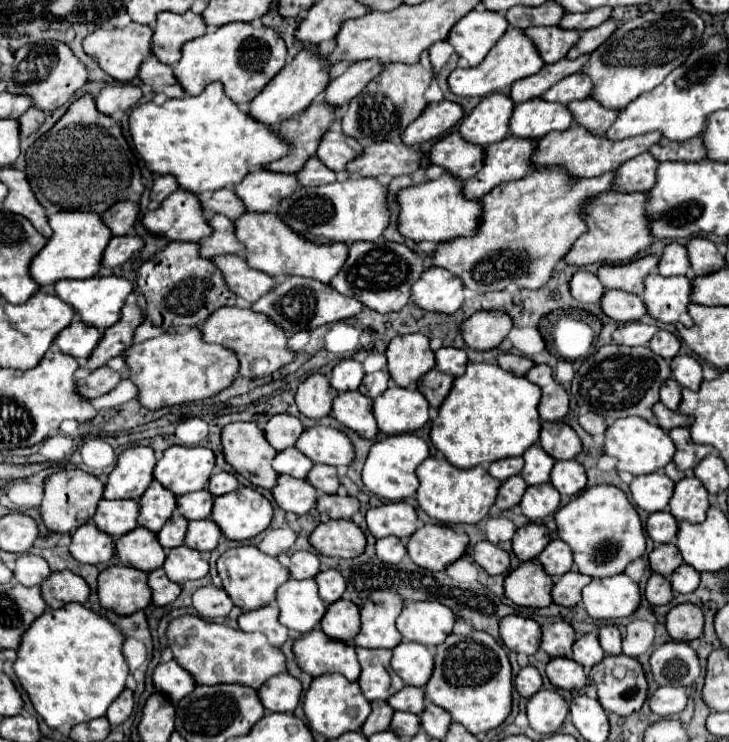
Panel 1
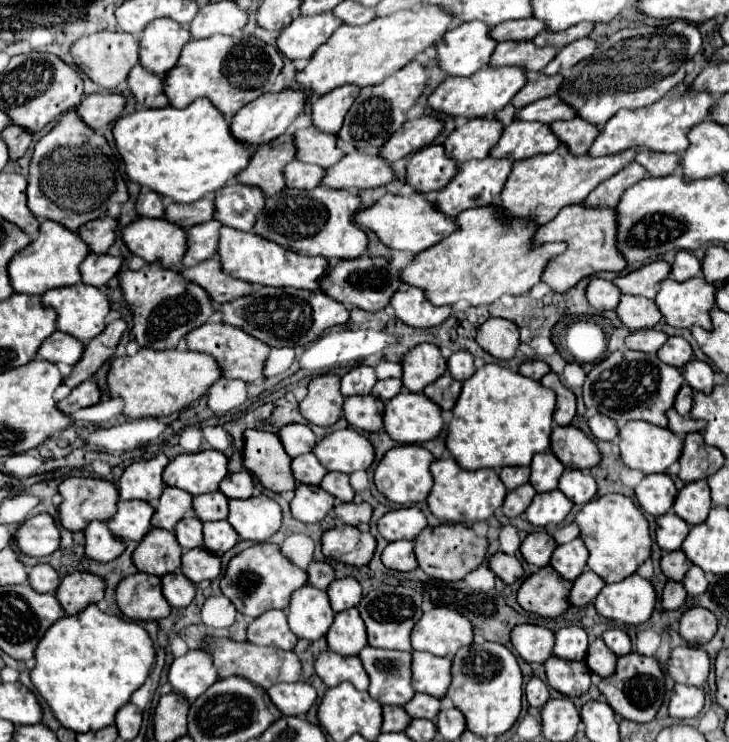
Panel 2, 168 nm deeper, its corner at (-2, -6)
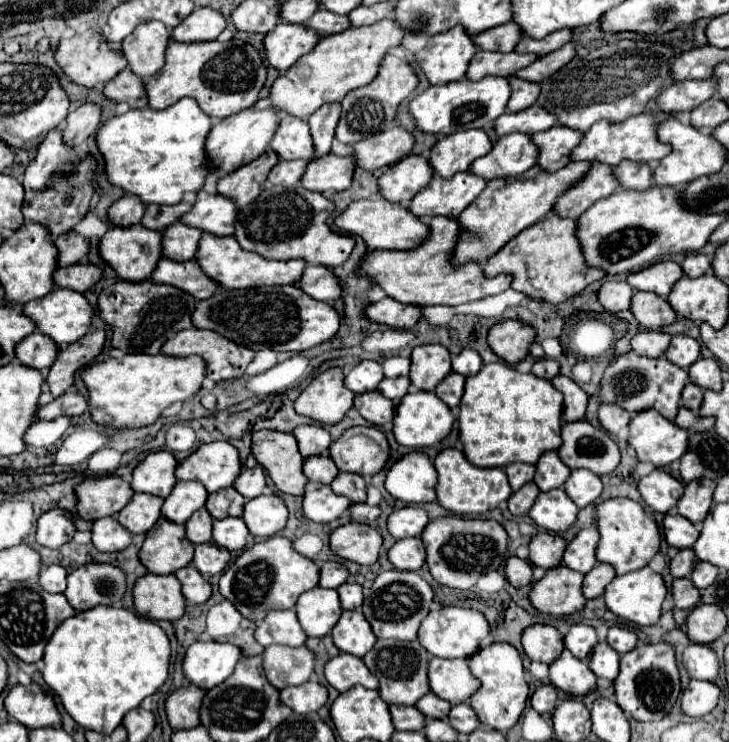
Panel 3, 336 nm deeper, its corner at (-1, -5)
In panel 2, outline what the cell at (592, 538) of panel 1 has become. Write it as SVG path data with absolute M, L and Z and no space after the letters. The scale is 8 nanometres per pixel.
M607 494L597 496L583 506L581 512L575 516L581 538L589 550L587 566L589 570L597 572L607 582L619 582L629 574L637 572L637 568L651 556L651 534L649 524L643 512L633 504L631 498L623 494Z

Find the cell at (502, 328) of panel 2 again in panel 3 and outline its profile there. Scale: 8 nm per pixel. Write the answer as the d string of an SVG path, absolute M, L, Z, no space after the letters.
M506 319L496 323L488 331L490 349L510 365L516 365L528 355L528 347L534 341L536 333L530 325L518 319Z

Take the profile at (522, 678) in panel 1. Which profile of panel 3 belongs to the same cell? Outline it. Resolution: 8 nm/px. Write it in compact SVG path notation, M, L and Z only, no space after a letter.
M538 685L530 697L530 703L538 713L552 711L556 707L556 701L558 701L558 695L556 695L556 687L552 685Z

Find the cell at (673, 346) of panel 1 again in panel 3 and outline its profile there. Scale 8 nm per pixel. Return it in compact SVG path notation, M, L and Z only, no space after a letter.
M674 335L664 357L686 369L700 357L700 343L688 335Z

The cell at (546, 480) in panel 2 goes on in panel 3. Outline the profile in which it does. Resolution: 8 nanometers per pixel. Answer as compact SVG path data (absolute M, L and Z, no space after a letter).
M546 451L538 463L536 463L536 475L534 475L534 483L538 485L540 491L550 491L550 489L558 489L564 485L564 481L568 479L570 469L560 461L556 451Z

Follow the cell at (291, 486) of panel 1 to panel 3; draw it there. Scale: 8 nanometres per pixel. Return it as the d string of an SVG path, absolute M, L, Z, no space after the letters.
M306 483L304 491L304 501L302 501L302 511L304 517L316 523L330 523L338 519L350 505L350 499L344 499L336 495L330 485L324 483Z

